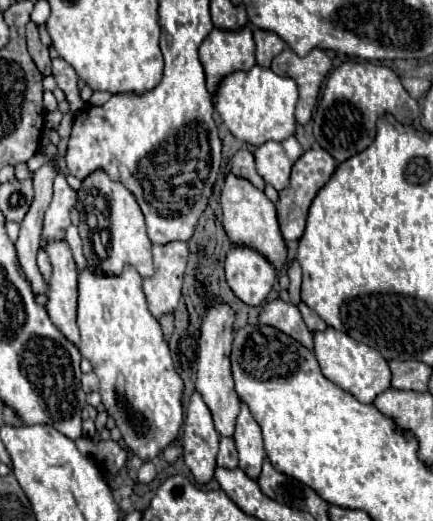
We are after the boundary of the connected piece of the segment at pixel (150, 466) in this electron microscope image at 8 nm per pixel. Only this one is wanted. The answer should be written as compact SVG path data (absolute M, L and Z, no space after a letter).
M146 461L138 471L137 480L140 483L148 484L156 477L156 475L157 471L154 464L151 461Z

